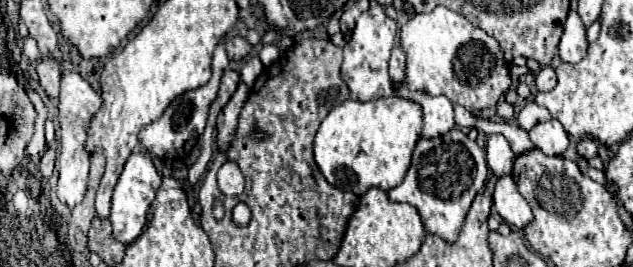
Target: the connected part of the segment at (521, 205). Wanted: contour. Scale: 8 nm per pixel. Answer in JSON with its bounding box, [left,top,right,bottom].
[494,176,534,230]

